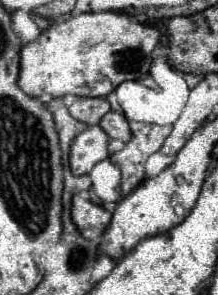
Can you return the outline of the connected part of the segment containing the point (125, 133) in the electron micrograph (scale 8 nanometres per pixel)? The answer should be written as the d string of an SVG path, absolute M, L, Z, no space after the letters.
M109 111L103 119L101 119L101 127L107 131L107 135L111 139L121 139L121 141L129 141L131 139L131 127L127 123L127 119L121 113Z

